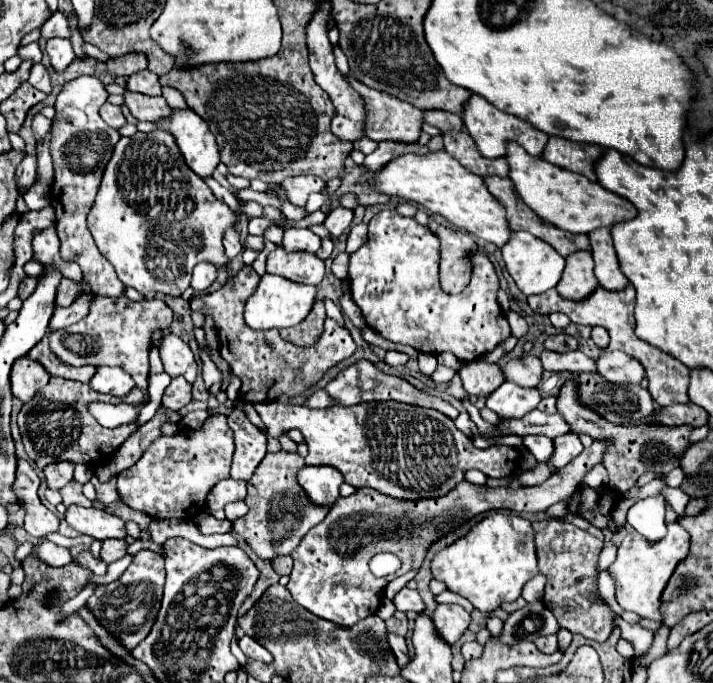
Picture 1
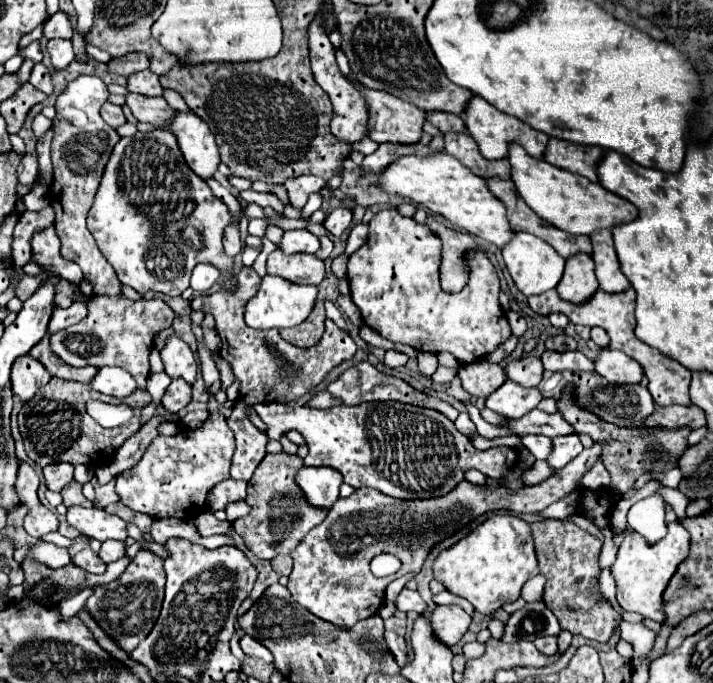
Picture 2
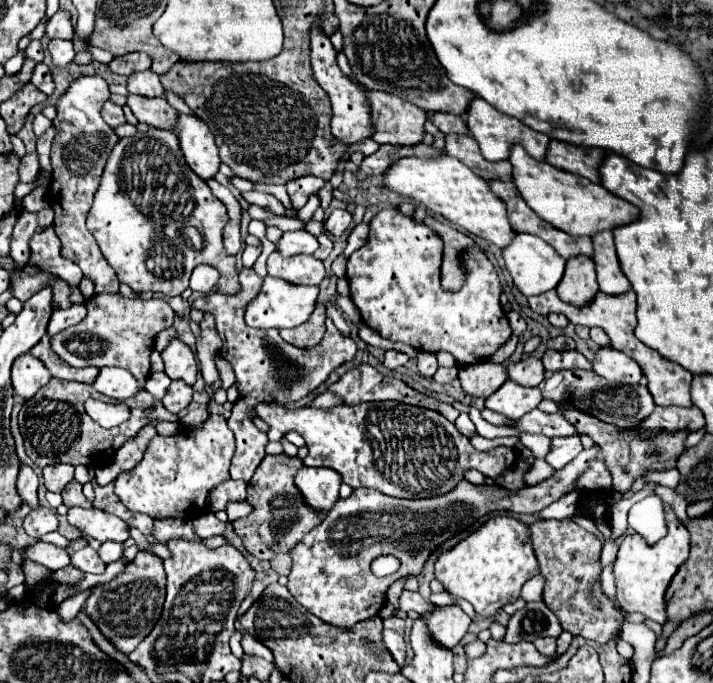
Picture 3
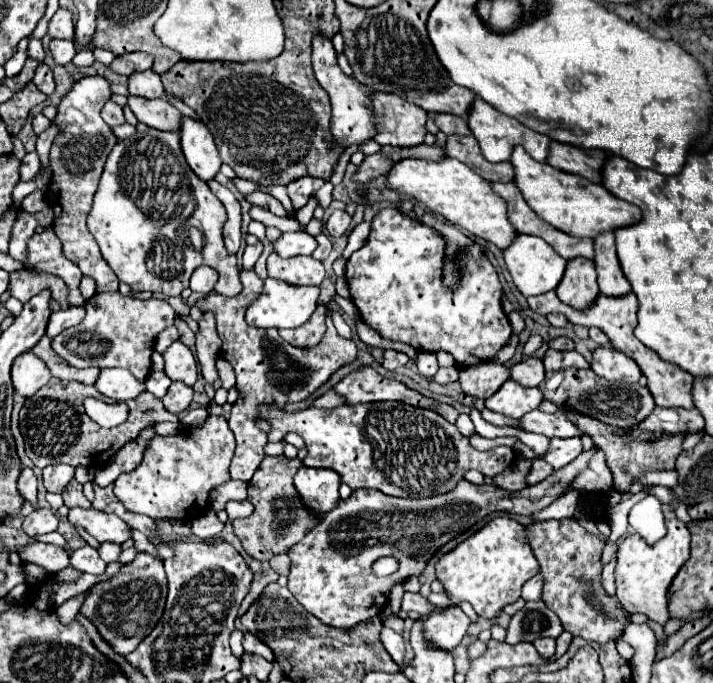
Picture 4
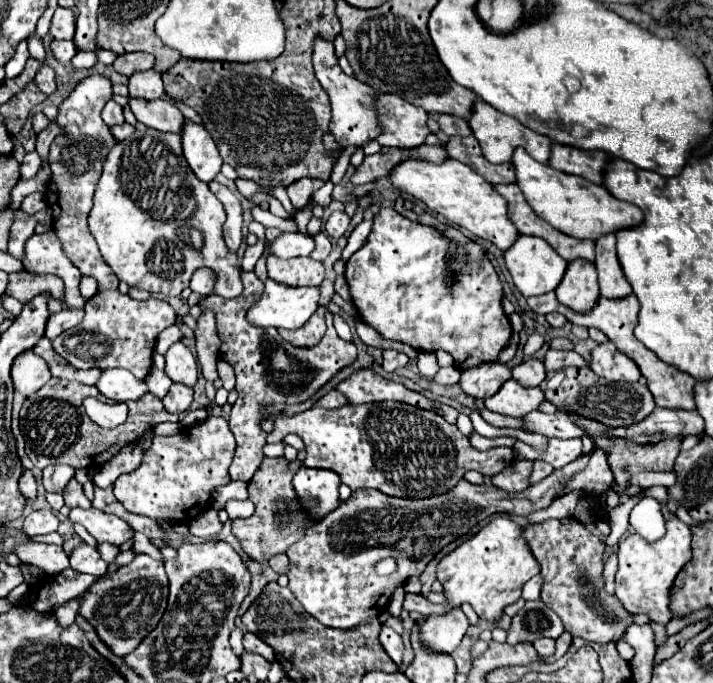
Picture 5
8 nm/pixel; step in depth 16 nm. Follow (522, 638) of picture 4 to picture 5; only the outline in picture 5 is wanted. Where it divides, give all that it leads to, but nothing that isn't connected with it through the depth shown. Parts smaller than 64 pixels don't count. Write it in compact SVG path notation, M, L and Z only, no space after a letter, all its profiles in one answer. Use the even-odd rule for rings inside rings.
M542 600L526 602L524 608L512 618L508 644L534 642L538 638L558 638L564 632L560 616Z

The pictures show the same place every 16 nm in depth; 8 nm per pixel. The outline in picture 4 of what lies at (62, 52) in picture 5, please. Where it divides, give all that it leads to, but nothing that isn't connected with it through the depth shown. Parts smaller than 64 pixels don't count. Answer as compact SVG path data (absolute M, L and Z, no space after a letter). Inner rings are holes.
M52 40L50 42L50 52L52 52L52 56L58 64L68 64L76 54L74 42L70 42L70 40Z

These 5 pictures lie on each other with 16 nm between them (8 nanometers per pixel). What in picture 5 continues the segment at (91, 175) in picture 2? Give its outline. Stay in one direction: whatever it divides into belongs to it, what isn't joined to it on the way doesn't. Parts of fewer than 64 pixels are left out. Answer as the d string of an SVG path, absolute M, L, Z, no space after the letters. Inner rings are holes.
M94 74L86 80L82 80L74 92L60 104L60 114L56 122L64 128L64 136L54 138L50 146L50 166L52 166L52 180L48 186L48 206L54 214L54 232L64 244L64 252L70 258L76 268L84 276L92 276L98 280L98 290L116 290L118 278L112 272L112 268L104 262L90 230L86 224L86 218L92 210L92 196L94 188L98 184L102 164L110 152L110 148L116 144L114 136L110 134L110 128L100 120L100 112L104 104L112 98L112 82L110 78L102 74Z

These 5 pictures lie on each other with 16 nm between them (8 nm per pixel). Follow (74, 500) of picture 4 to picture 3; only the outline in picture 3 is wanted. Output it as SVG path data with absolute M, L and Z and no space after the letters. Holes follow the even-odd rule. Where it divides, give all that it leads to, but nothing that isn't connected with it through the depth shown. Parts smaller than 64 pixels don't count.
M73 479L64 490L62 490L62 498L64 504L68 508L80 506L80 508L91 508L92 502L88 501L82 492L82 485Z

